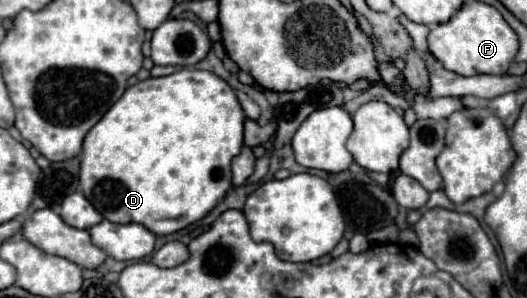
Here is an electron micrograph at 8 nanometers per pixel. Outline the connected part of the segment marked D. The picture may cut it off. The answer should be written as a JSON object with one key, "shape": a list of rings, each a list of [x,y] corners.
{"shape":[[[182,68],[182,70],[176,70],[170,76],[164,76],[164,78],[148,78],[148,80],[142,80],[142,82],[130,86],[124,92],[124,96],[86,134],[82,156],[80,156],[80,170],[82,170],[80,186],[82,186],[82,192],[92,202],[92,206],[106,220],[110,220],[114,224],[138,222],[138,224],[146,226],[150,232],[154,232],[154,234],[172,234],[172,232],[178,232],[178,230],[182,230],[182,228],[186,228],[186,226],[202,220],[212,208],[216,208],[216,204],[224,198],[224,194],[232,186],[230,162],[232,162],[234,156],[238,156],[238,150],[242,150],[242,146],[244,146],[244,120],[246,120],[246,114],[244,114],[244,110],[242,110],[242,106],[240,106],[240,102],[236,98],[236,92],[228,86],[226,80],[222,80],[214,72]]]}

